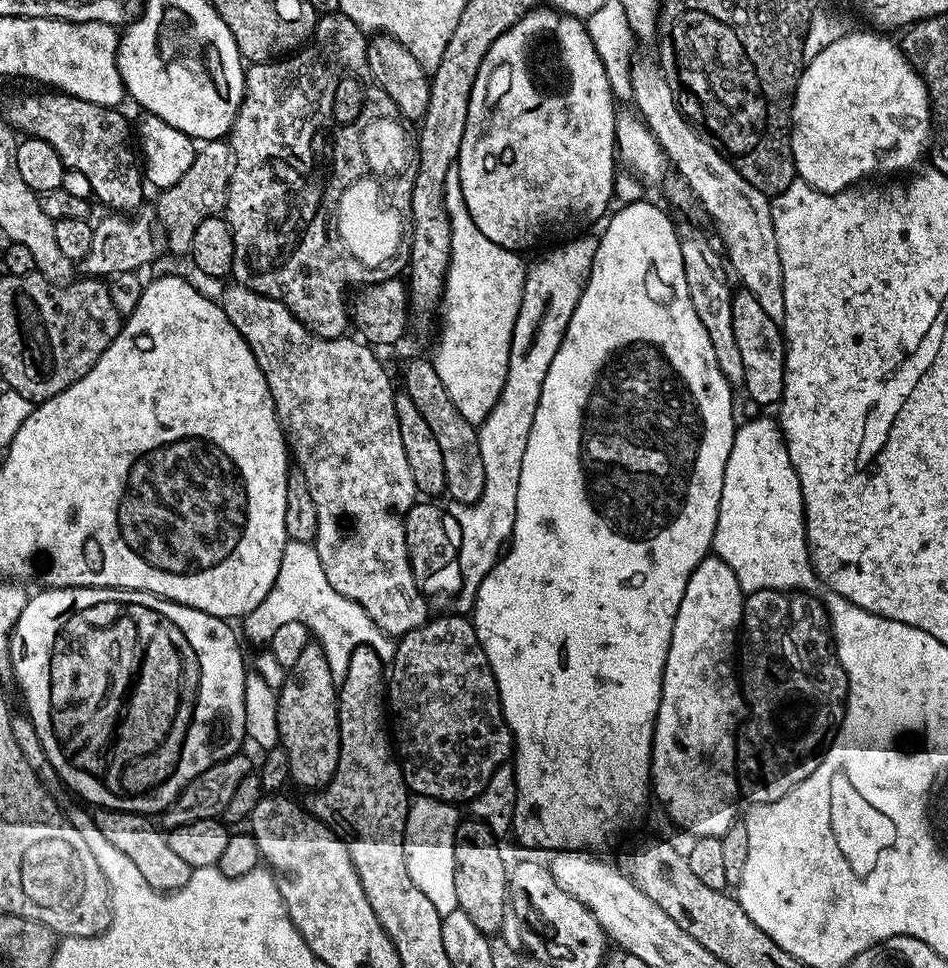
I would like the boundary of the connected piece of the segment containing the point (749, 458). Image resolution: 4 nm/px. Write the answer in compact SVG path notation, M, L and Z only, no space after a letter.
M760 416L737 427L734 442L730 446L730 458L726 458L726 474L722 478L722 498L718 506L716 529L712 535L711 551L726 562L738 578L738 586L745 592L795 592L808 590L818 577L812 568L812 556L808 552L804 503L798 474L790 462L790 454L784 445L784 435L775 419Z

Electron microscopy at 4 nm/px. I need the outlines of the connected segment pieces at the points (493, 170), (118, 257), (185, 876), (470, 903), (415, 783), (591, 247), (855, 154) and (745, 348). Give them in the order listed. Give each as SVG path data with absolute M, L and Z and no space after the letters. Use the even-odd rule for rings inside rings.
M537 6L531 12L527 12L525 16L518 22L514 22L514 26L510 26L510 30L506 30L506 34L502 34L498 38L498 42L494 42L494 46L490 46L490 50L486 50L486 58L482 58L482 66L478 70L478 78L474 78L474 90L470 94L470 110L466 114L466 130L462 134L462 146L460 153L456 155L456 163L454 165L455 179L460 182L462 190L462 198L466 202L466 210L470 214L470 218L474 218L474 226L478 226L478 230L482 230L482 234L486 234L486 238L490 238L490 242L494 242L503 248L511 248L513 250L521 250L520 248L532 248L539 242L543 236L548 236L551 232L568 232L564 234L572 234L577 230L588 230L595 220L603 221L606 213L609 211L608 203L613 203L614 189L616 187L616 178L618 175L618 153L616 151L616 117L618 115L618 104L612 94L612 87L606 78L606 70L602 66L602 58L598 56L598 50L594 46L594 42L590 38L585 21L578 16L567 16L565 12L558 12L551 6Z
M141 206L131 213L130 218L124 214L107 214L93 223L94 239L90 241L90 250L86 258L78 262L85 277L115 278L135 273L135 268L144 268L152 264L160 255L168 252L166 232L158 218L155 207Z
M99 807L93 811L92 817L95 826L105 835L106 840L113 843L126 858L130 858L130 862L138 867L142 878L149 882L152 889L175 892L190 880L193 868L171 849L167 835L158 824L156 826L150 822L151 819L147 815Z
M478 818L459 821L455 830L454 892L457 907L473 919L474 926L489 936L497 935L508 911L508 864L491 830Z
M455 615L440 616L437 620L435 618L429 619L421 628L405 632L403 636L399 637L390 661L390 671L386 676L386 708L390 713L390 728L394 733L394 748L398 753L400 769L404 771L404 782L408 785L409 793L415 794L417 797L428 796L432 800L443 800L445 802L457 802L456 800L471 802L484 789L486 782L490 782L494 770L498 770L502 765L509 763L514 752L514 745L512 732L508 729L508 723L504 720L504 707L500 704L500 691L496 685L490 662L478 642L476 628L467 615Z
M580 234L568 238L556 253L548 252L536 265L524 273L522 306L514 322L514 334L510 342L510 366L506 370L506 386L490 410L490 414L478 426L482 467L486 470L486 486L482 486L482 498L473 504L449 501L448 513L462 530L460 547L460 573L462 586L454 597L459 611L471 613L476 605L478 586L490 574L511 541L516 521L518 502L518 478L522 478L522 454L526 454L526 438L530 438L530 426L534 426L534 414L538 410L538 398L542 394L542 382L546 382L546 370L562 346L566 326L578 306L578 298L586 290L586 282L594 266L594 254L598 239L592 234Z
M849 31L822 50L811 68L800 73L796 97L792 99L792 157L797 177L820 192L842 192L859 185L875 168L880 172L904 172L930 148L932 110L924 80L913 70L895 39L887 40L887 35L871 31ZM884 140L892 142L892 148L886 148Z
M745 290L733 295L732 325L734 342L738 342L738 351L742 354L743 391L748 391L749 398L756 404L779 405L784 389L784 337L781 325L762 310L752 293Z

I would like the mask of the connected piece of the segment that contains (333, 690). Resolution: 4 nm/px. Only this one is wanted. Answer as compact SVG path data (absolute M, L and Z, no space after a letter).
M310 642L306 650L302 650L302 658L287 669L284 684L278 689L274 700L274 716L276 712L276 732L280 735L279 747L283 748L289 760L289 777L291 783L300 788L319 790L325 788L334 778L334 770L338 770L340 757L340 710L338 707L338 685L331 677L330 666L320 645Z

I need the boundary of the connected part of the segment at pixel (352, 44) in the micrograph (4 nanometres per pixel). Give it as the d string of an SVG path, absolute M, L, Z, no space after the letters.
M333 10L329 16L324 17L323 15L320 19L317 19L316 29L312 31L311 37L307 43L305 43L299 50L293 51L287 58L276 58L267 63L249 63L244 74L244 101L240 103L240 109L236 115L235 122L232 123L232 130L230 133L230 147L232 150L234 167L232 169L232 180L228 183L226 219L228 221L228 225L232 227L232 233L234 234L234 262L232 263L232 270L230 273L231 279L235 281L235 283L246 286L250 290L254 290L266 298L274 298L278 302L282 302L290 311L292 311L293 314L296 315L298 322L302 322L306 325L309 330L311 330L314 335L319 336L321 340L339 340L345 335L345 333L347 333L344 331L349 331L350 304L346 299L346 296L344 300L344 291L346 291L351 284L356 284L355 286L367 286L369 284L377 284L378 282L383 281L382 270L373 270L371 263L359 260L358 258L353 258L351 254L346 252L346 250L340 246L340 198L354 198L354 202L352 202L352 224L354 224L354 230L356 230L356 208L358 208L358 198L362 196L362 194L358 194L358 186L360 186L360 184L366 184L366 180L374 180L374 176L392 176L392 174L384 174L384 172L378 172L376 168L370 168L370 166L368 166L368 162L366 162L366 158L364 158L364 150L362 150L362 136L364 136L364 130L368 128L368 124L370 124L370 122L380 120L380 118L402 118L400 111L398 110L398 106L394 106L394 102L390 102L390 94L386 94L386 90L382 90L382 86L378 86L378 82L374 82L374 78L370 74L370 66L368 65L368 42L369 37L358 25L354 22L350 22L350 18L346 18L343 12Z

